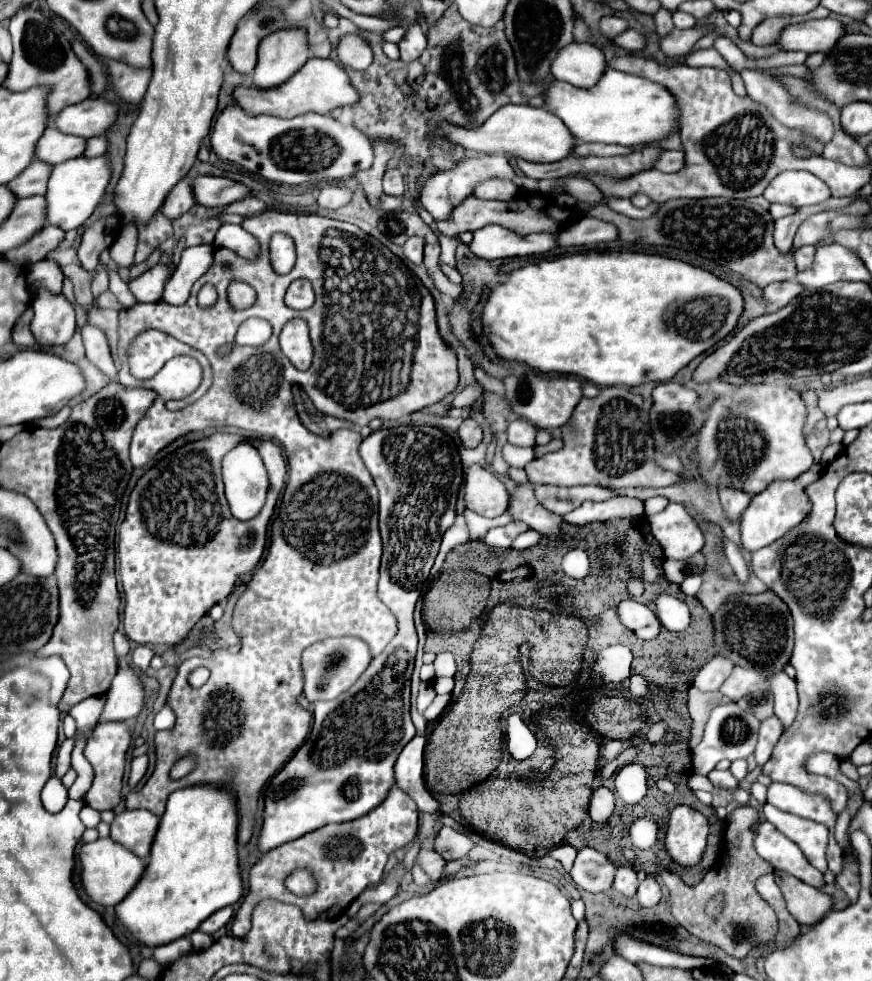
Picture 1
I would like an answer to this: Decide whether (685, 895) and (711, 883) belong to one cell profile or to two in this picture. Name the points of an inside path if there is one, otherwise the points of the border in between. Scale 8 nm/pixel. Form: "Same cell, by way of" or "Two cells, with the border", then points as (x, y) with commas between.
Same cell, by way of (690, 900)

